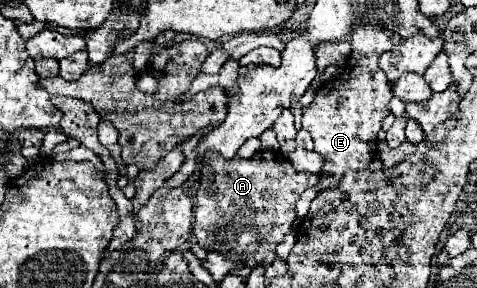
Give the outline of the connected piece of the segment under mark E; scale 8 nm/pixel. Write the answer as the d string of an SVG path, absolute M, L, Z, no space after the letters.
M362 24L352 32L350 44L352 54L342 74L330 82L324 82L322 88L316 92L312 104L302 110L302 128L310 132L314 150L324 156L324 166L320 172L320 184L304 192L296 202L300 218L308 214L308 206L318 192L326 190L328 186L336 188L346 170L368 168L368 164L376 156L376 136L382 128L382 120L390 114L388 102L392 100L392 90L386 74L378 66L378 58L394 46L392 40L382 30L370 24Z

